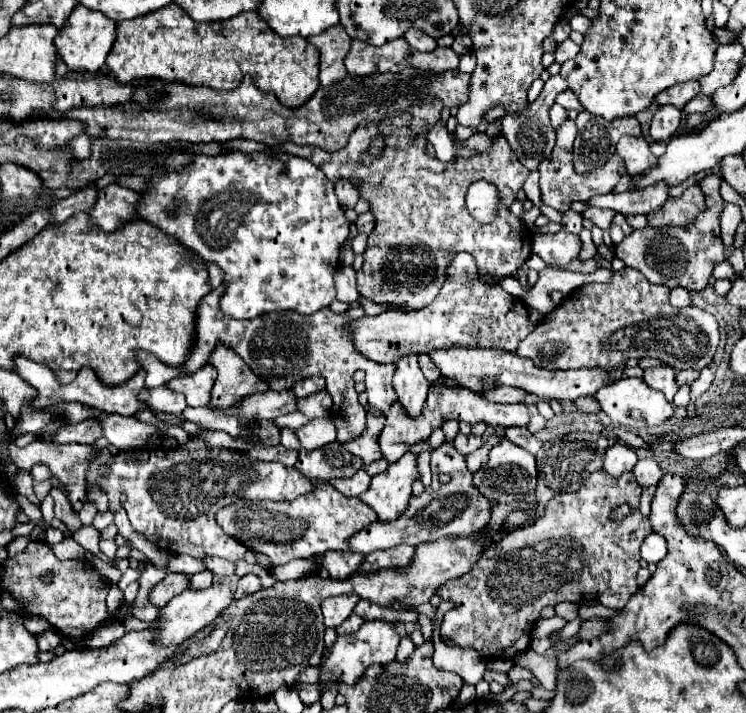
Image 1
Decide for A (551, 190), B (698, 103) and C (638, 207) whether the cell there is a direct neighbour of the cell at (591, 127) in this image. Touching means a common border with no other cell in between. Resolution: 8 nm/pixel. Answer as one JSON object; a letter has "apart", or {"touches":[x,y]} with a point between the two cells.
{"A":{"touches":[572,155]},"B":"apart","C":"apart"}

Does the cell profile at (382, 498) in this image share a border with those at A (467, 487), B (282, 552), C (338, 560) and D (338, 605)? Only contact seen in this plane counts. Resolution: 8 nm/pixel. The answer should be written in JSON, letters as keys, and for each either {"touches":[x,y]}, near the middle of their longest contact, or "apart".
{"A":{"touches":[399,515]},"B":{"touches":[369,506]},"C":"apart","D":"apart"}

